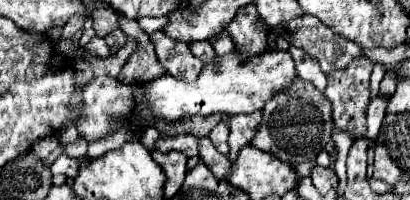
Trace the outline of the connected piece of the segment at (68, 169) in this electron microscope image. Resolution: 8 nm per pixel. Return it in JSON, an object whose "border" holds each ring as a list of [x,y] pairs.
{"border":[[[61,155],[61,157],[57,157],[57,159],[53,161],[53,165],[51,165],[51,173],[53,173],[53,175],[63,173],[63,175],[67,175],[67,177],[73,179],[73,177],[77,175],[79,161],[81,161],[81,159],[71,159],[71,157],[67,157],[67,155]]]}

